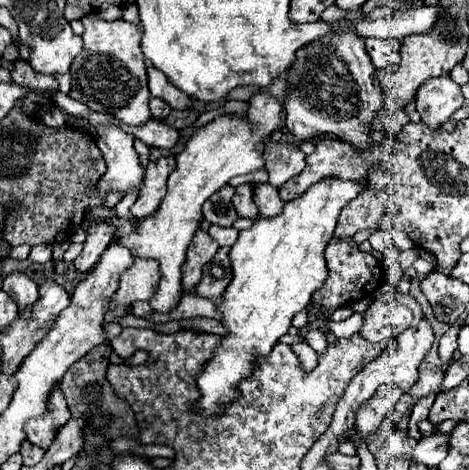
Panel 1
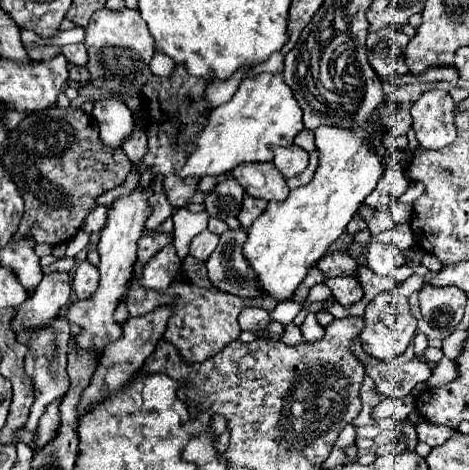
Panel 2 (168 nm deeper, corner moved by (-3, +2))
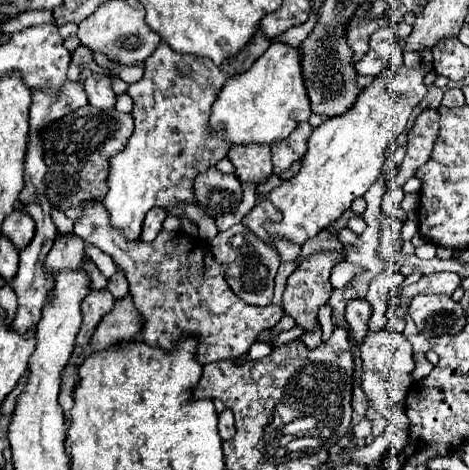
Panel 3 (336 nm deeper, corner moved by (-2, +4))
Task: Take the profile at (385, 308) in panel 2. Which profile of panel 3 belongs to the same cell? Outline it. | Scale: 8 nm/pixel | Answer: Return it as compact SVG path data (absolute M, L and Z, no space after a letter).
M379 330L367 334L361 344L361 358L363 358L363 374L361 374L361 388L367 396L367 402L389 422L397 422L405 414L405 396L413 382L411 372L415 368L411 358L411 344L403 334L395 334L389 330Z

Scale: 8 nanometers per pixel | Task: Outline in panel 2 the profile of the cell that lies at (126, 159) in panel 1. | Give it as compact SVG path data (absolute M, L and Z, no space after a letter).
M108 98L94 104L92 116L98 122L100 140L104 142L104 146L112 150L122 150L124 142L134 130L134 118L130 108L116 98Z

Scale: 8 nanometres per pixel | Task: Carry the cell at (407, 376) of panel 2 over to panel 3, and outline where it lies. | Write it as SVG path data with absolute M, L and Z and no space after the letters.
M361 298L349 300L345 316L347 316L347 322L351 326L353 338L361 344L365 334L367 334L367 322L369 322L369 316L371 316L371 306L367 304L367 300L361 300Z

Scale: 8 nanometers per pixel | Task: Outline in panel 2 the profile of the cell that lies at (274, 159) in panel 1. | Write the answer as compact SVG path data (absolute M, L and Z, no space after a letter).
M296 144L288 148L276 148L272 162L282 172L284 178L292 178L302 174L304 168L308 166L308 152Z

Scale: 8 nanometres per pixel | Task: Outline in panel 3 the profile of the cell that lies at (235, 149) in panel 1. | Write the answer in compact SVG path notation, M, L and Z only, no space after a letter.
M271 42L269 50L255 60L255 64L233 78L229 78L219 92L211 126L225 126L225 140L229 144L273 144L285 140L299 122L309 120L311 106L307 90L303 88L303 70L299 64L299 50L283 42Z

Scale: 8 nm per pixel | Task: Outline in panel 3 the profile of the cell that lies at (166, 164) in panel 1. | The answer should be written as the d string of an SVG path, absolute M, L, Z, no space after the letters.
M153 208L153 210L149 210L147 216L145 216L145 220L143 220L143 232L141 232L139 240L141 240L141 242L151 242L151 240L155 240L155 236L157 236L159 230L161 230L161 224L163 224L165 216L167 216L167 214L165 214L163 208Z

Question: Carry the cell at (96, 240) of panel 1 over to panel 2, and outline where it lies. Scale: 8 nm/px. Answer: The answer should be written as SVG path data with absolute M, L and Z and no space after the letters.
M88 260L80 262L78 268L72 274L72 288L76 292L78 298L88 298L98 284L98 268L94 264L90 264Z

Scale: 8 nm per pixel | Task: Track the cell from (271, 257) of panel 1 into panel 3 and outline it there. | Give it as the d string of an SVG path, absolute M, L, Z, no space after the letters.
M423 62L421 68L385 68L367 88L363 88L349 112L327 118L313 130L309 148L301 160L301 170L267 196L283 214L281 222L267 226L273 236L303 244L331 226L357 196L367 192L381 174L385 150L405 130L413 108L425 98L427 86L423 78L431 70L433 66L427 62Z

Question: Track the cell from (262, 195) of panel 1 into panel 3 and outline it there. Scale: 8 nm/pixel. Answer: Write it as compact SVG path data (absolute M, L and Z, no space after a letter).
M239 144L235 148L229 148L227 158L237 168L235 176L239 180L261 184L273 172L271 154L269 154L267 144L263 144L263 146L257 146L257 144Z

